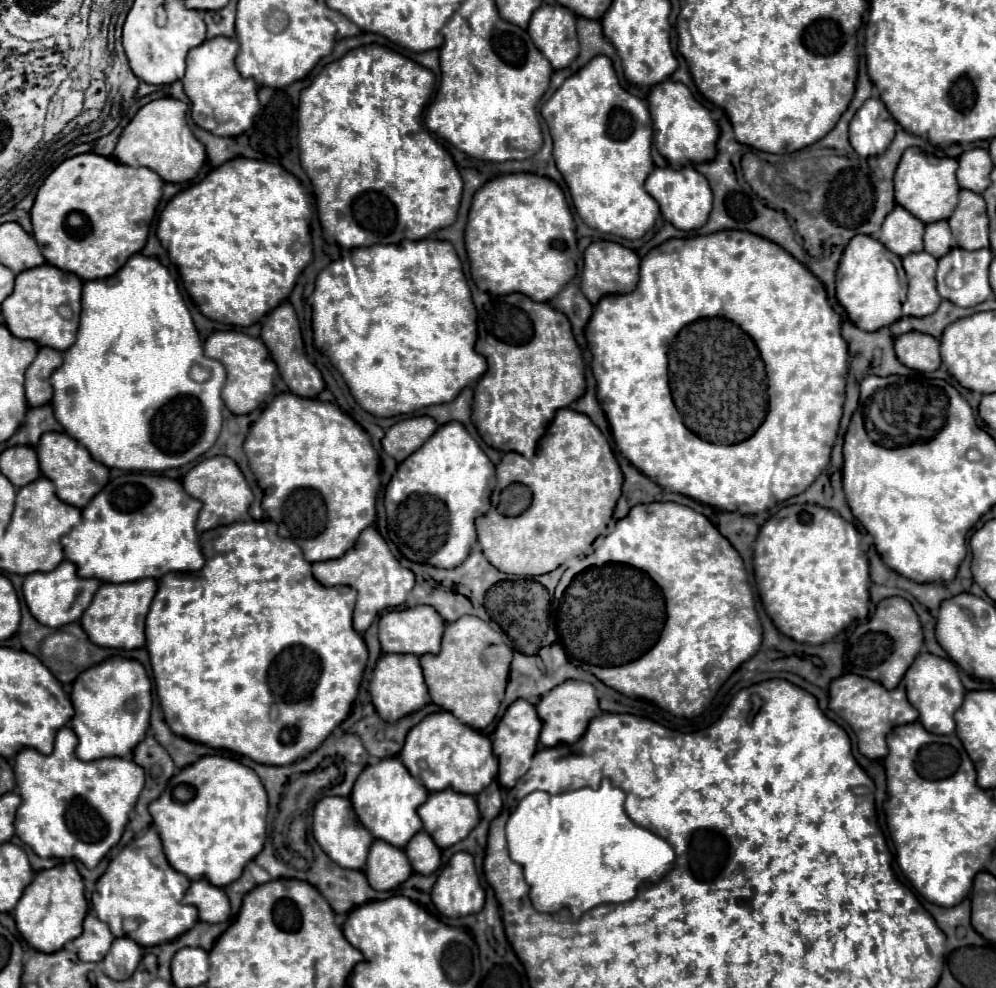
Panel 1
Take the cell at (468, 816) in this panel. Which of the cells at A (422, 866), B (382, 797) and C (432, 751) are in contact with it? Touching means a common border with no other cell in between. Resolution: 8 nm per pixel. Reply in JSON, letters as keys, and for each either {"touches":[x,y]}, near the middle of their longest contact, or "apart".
{"A":{"touches":[432,839]},"B":{"touches":[419,815]},"C":{"touches":[453,789]}}

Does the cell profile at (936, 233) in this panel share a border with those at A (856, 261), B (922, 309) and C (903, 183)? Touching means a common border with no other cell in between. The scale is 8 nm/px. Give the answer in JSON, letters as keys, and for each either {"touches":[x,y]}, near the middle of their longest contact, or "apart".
{"A":"apart","B":{"touches":[931,254]},"C":{"touches":[935,221]}}

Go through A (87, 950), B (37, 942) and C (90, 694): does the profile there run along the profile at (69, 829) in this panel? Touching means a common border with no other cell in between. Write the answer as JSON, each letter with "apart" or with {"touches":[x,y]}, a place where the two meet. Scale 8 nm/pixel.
{"A":"apart","B":{"touches":[66,860]},"C":{"touches":[95,759]}}

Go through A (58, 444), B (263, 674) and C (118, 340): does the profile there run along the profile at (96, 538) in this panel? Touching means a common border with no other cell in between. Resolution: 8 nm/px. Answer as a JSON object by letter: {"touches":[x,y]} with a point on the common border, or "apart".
{"A":{"touches":[96,494]},"B":{"touches":[193,571]},"C":{"touches":[145,471]}}

